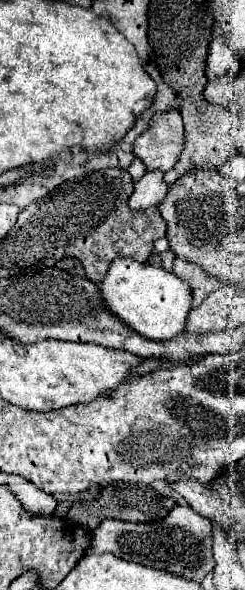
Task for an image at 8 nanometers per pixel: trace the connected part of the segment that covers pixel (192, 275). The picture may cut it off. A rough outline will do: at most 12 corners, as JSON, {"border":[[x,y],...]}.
{"border":[[173,260],[173,274],[189,284],[191,308],[223,286],[195,264]]}

